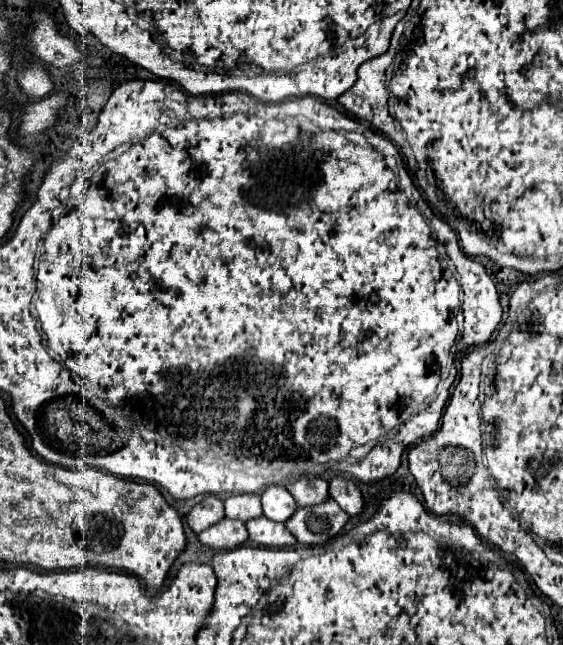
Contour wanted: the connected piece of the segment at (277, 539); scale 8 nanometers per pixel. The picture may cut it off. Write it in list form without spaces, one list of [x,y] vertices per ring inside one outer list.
[[[265,516],[255,518],[255,520],[249,520],[247,522],[247,530],[249,530],[249,538],[253,542],[257,542],[259,546],[287,548],[287,546],[295,546],[297,544],[295,536],[289,534],[289,530],[285,528],[285,524],[271,522]]]

